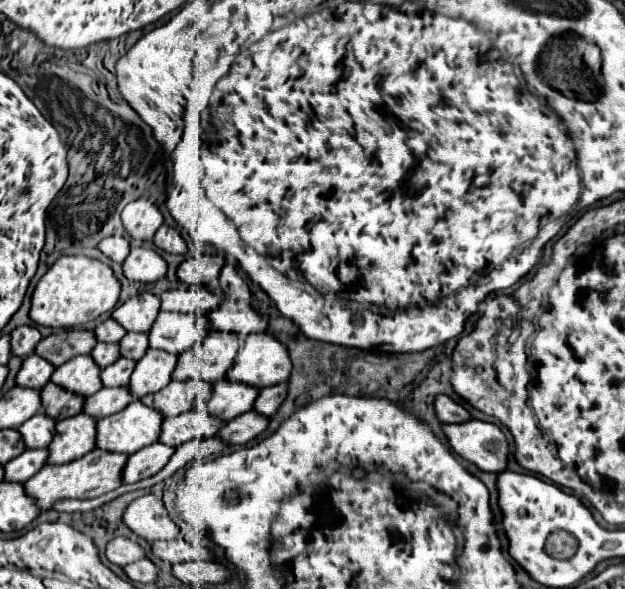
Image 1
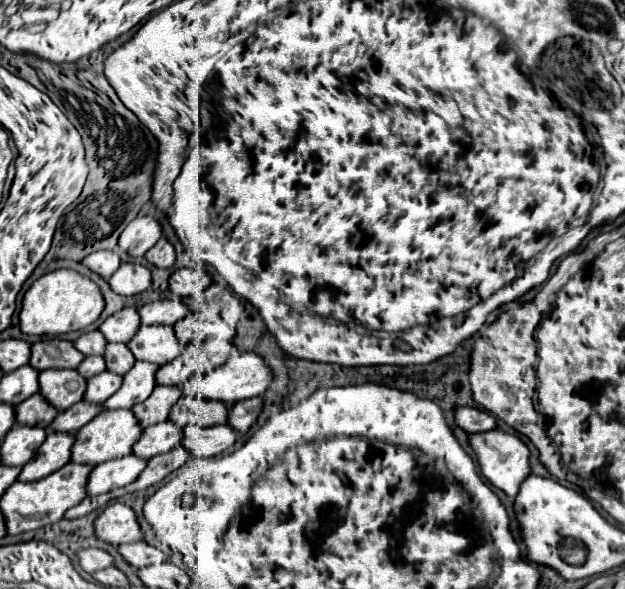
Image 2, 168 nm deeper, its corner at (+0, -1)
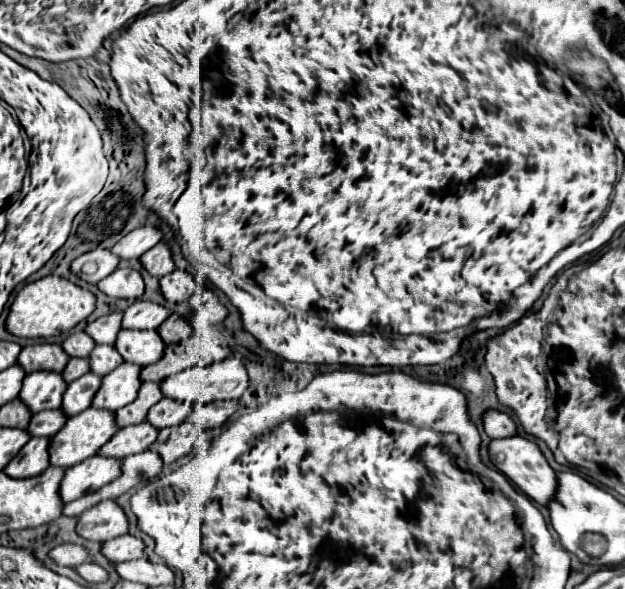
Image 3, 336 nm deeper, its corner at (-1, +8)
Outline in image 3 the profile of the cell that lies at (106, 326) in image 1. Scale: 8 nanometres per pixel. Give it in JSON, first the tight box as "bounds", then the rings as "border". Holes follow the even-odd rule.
{"bounds":[62,331,94,357],"border":[[[78,331],[62,343],[62,349],[66,351],[68,357],[88,357],[90,351],[94,349],[94,341],[84,331]]]}

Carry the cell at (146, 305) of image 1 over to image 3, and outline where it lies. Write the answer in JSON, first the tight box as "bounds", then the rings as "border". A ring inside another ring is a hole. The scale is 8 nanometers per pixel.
{"bounds":[84,313,122,345],"border":[[[110,313],[88,323],[84,331],[94,339],[96,345],[114,345],[116,335],[120,331],[120,321],[122,321],[122,313]]]}

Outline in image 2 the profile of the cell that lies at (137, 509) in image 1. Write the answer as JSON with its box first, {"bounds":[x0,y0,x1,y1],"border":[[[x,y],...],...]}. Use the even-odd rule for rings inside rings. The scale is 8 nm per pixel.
{"bounds":[95,502,145,544],"border":[[[115,502],[107,506],[95,520],[95,534],[111,544],[127,544],[145,540],[143,528],[139,526],[137,514],[131,506]]]}

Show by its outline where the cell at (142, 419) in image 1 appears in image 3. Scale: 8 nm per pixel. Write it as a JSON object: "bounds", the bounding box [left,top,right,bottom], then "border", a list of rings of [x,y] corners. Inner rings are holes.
{"bounds":[50,409,118,469],"border":[[[86,409],[66,421],[62,431],[58,431],[54,437],[50,437],[50,465],[52,467],[62,467],[68,469],[92,455],[98,453],[98,449],[118,431],[118,425],[114,421],[112,411],[102,411],[102,409]]]}

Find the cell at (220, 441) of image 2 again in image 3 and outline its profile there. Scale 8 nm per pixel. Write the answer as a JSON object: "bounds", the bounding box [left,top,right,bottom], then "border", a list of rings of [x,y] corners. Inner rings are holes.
{"bounds":[150,423,198,465],"border":[[[182,423],[176,427],[166,427],[158,433],[158,439],[152,443],[150,451],[158,451],[166,465],[174,463],[176,459],[188,455],[198,441],[198,431],[192,423]]]}

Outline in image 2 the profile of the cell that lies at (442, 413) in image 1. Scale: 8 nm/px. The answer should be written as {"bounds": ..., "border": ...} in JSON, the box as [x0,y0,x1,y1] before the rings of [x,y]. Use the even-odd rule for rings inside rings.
{"bounds":[455,408,495,432],"border":[[[457,408],[455,410],[455,422],[461,426],[465,432],[485,432],[495,428],[495,418],[489,412],[477,410],[477,408]]]}

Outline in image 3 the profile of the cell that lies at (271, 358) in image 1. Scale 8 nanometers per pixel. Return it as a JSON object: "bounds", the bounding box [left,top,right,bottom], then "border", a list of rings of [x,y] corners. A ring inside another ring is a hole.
{"bounds":[160,357,248,403],"border":[[[230,357],[208,367],[190,367],[182,373],[170,375],[160,383],[160,387],[164,397],[182,403],[212,403],[218,399],[226,401],[226,399],[238,399],[244,393],[244,389],[248,387],[248,373],[246,367],[236,357]]]}

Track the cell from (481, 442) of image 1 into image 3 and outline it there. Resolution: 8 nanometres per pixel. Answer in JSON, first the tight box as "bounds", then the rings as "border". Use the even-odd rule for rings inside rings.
{"bounds":[490,435,558,505],"border":[[[516,435],[508,439],[494,439],[490,443],[490,455],[494,459],[494,465],[530,499],[534,499],[540,505],[548,505],[550,499],[554,499],[554,491],[558,487],[558,473],[550,467],[544,453],[538,449],[536,443]]]}

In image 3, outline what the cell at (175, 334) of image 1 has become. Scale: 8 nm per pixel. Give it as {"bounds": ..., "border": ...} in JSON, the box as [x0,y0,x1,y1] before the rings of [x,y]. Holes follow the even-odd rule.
{"bounds":[114,329,164,367],"border":[[[122,329],[114,343],[116,351],[122,355],[126,363],[134,363],[140,367],[156,363],[164,355],[164,343],[156,331],[132,331]]]}

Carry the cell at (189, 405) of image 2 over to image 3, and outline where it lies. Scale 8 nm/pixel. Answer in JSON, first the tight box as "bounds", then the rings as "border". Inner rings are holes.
{"bounds":[146,399,190,429],"border":[[[162,399],[154,407],[150,407],[150,411],[146,415],[146,423],[154,425],[158,429],[164,429],[164,427],[184,423],[188,413],[190,413],[190,409],[184,403],[176,403],[172,399]]]}

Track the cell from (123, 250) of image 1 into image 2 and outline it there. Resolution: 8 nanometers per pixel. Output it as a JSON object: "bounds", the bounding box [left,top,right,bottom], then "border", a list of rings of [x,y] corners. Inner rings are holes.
{"bounds":[83,250,121,278],"border":[[[97,250],[97,252],[89,254],[83,260],[83,264],[89,266],[91,270],[95,270],[97,274],[101,274],[103,278],[111,278],[111,274],[121,266],[121,258],[113,250]]]}

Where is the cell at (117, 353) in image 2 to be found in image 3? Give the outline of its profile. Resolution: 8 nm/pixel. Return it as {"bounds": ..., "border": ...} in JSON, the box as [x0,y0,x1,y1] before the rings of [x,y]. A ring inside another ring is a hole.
{"bounds":[88,345,122,377],"border":[[[96,345],[88,359],[90,359],[90,371],[100,377],[108,375],[112,369],[116,369],[122,363],[122,357],[112,345]]]}

